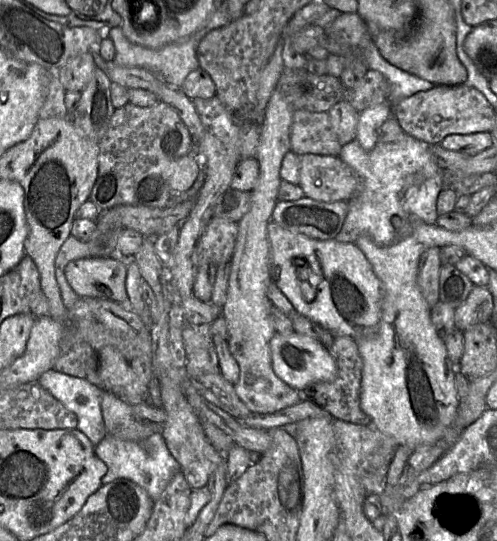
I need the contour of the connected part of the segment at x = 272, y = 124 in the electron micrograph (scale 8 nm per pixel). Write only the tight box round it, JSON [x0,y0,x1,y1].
[221,88,301,414]

